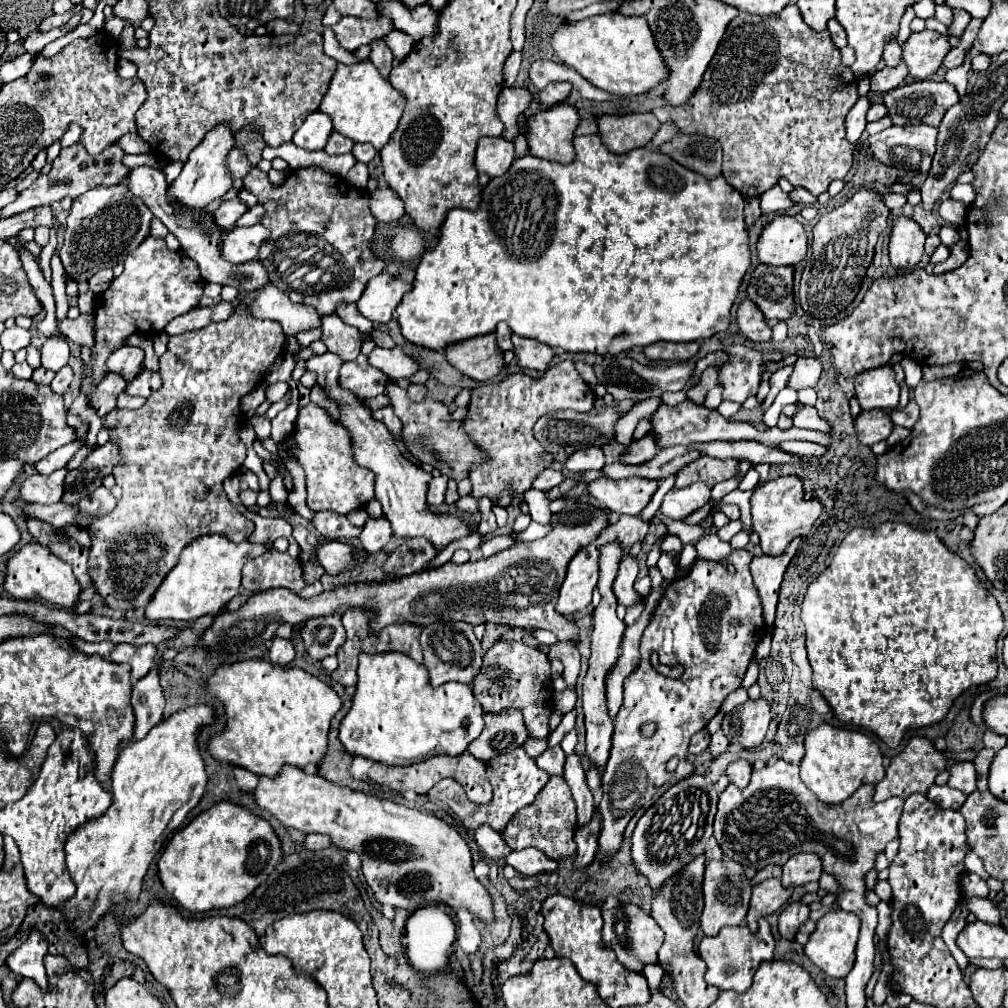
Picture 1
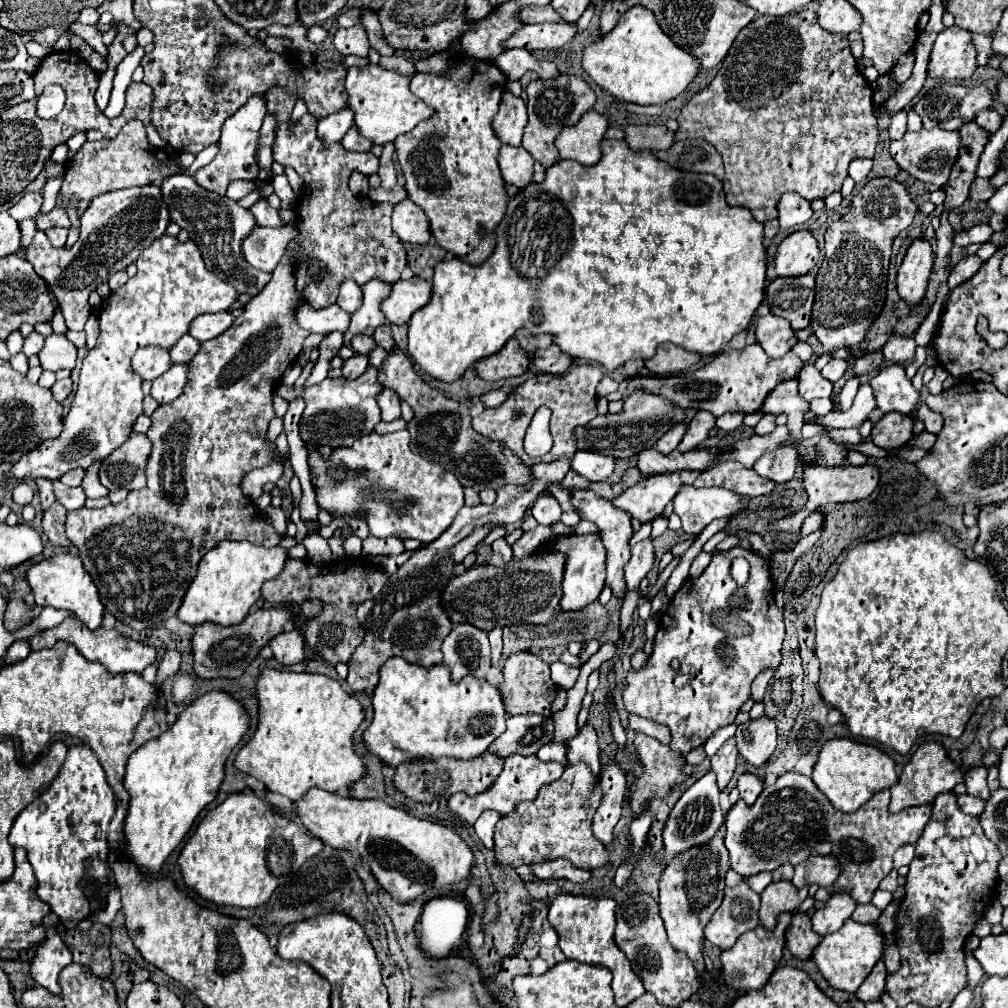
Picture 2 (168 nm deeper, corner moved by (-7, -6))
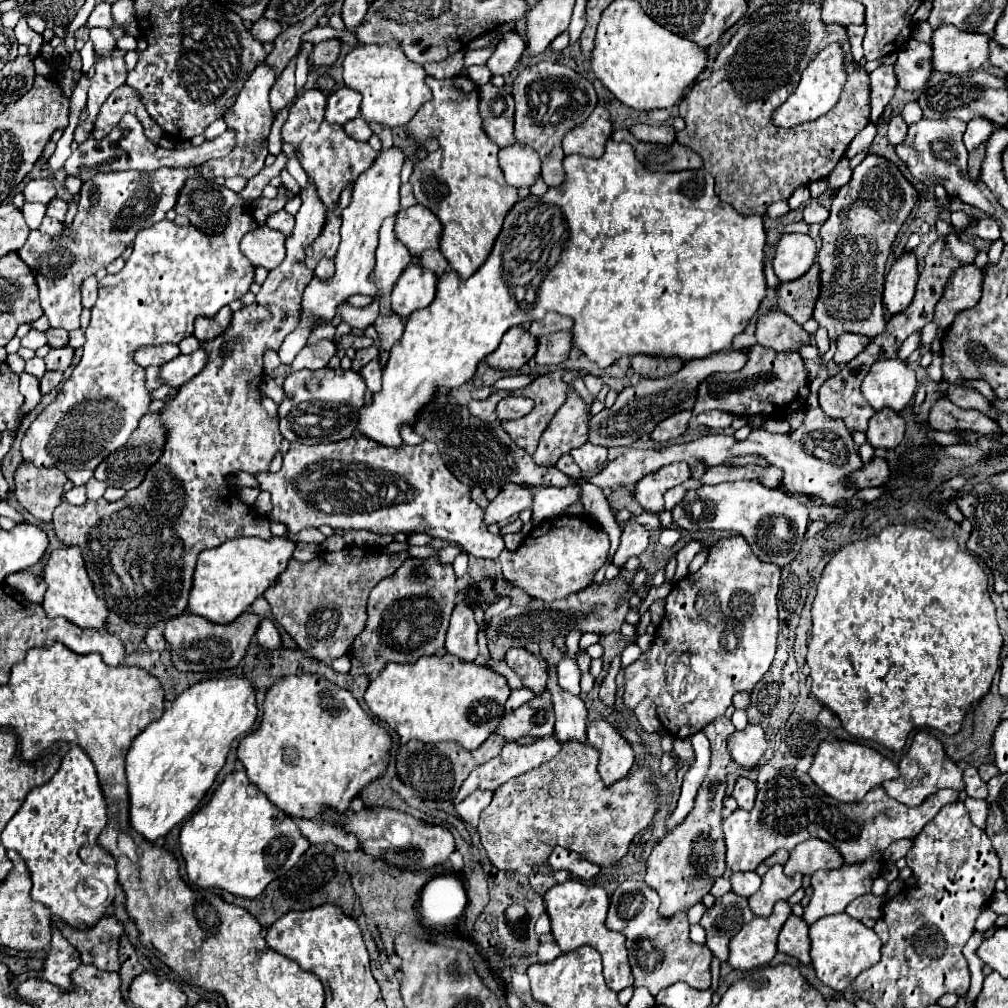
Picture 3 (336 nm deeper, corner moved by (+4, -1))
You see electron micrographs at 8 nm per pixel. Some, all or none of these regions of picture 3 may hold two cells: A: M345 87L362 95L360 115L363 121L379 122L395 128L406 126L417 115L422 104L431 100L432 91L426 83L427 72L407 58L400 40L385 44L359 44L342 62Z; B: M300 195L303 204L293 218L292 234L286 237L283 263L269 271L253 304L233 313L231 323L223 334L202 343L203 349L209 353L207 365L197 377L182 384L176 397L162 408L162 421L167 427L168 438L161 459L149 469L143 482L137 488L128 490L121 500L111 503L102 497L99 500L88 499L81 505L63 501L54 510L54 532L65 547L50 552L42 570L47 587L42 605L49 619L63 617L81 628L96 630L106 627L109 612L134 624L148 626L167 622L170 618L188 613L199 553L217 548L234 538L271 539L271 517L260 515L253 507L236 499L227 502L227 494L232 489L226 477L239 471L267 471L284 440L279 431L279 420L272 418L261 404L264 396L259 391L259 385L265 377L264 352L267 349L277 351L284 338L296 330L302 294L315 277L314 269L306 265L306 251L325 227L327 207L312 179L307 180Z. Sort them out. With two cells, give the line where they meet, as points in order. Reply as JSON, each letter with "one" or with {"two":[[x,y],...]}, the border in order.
{"A":"one","B":{"two":[[65,546],[76,546],[80,550],[86,574],[92,583],[93,589],[110,611]]}}

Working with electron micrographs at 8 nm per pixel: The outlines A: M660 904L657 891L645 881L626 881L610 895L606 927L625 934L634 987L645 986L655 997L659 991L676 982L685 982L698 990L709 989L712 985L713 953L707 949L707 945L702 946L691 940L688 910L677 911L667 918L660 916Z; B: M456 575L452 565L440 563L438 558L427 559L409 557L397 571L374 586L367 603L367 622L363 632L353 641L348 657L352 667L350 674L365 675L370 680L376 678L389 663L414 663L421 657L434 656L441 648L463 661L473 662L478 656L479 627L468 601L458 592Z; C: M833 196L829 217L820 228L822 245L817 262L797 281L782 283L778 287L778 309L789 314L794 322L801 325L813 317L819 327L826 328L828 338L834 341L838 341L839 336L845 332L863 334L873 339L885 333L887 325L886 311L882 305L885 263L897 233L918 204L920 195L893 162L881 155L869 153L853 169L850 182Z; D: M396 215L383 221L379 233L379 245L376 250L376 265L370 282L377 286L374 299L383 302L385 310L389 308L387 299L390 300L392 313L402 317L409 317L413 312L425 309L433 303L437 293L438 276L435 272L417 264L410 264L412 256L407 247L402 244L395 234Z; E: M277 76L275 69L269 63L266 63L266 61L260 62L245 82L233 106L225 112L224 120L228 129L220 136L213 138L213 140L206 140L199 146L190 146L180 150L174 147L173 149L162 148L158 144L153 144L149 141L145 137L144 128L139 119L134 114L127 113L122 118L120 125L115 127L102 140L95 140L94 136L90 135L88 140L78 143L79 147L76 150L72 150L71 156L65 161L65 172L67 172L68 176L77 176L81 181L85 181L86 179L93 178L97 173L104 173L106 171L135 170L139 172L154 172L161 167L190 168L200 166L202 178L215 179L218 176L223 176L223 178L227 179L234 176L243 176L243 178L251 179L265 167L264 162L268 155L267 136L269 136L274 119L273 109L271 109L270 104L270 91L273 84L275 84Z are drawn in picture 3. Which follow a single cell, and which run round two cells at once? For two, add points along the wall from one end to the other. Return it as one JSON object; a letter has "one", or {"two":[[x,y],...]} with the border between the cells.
{"A":"one","B":{"two":[[459,594],[455,599],[450,615],[444,641],[446,647]]},"C":{"two":[[816,262],[820,268],[820,287],[819,296],[816,299],[812,313],[813,316]]},"D":{"two":[[410,265],[398,276],[390,291],[389,298]]},"E":{"two":[[228,128],[235,130],[232,149],[226,155],[208,159],[200,166]]}}

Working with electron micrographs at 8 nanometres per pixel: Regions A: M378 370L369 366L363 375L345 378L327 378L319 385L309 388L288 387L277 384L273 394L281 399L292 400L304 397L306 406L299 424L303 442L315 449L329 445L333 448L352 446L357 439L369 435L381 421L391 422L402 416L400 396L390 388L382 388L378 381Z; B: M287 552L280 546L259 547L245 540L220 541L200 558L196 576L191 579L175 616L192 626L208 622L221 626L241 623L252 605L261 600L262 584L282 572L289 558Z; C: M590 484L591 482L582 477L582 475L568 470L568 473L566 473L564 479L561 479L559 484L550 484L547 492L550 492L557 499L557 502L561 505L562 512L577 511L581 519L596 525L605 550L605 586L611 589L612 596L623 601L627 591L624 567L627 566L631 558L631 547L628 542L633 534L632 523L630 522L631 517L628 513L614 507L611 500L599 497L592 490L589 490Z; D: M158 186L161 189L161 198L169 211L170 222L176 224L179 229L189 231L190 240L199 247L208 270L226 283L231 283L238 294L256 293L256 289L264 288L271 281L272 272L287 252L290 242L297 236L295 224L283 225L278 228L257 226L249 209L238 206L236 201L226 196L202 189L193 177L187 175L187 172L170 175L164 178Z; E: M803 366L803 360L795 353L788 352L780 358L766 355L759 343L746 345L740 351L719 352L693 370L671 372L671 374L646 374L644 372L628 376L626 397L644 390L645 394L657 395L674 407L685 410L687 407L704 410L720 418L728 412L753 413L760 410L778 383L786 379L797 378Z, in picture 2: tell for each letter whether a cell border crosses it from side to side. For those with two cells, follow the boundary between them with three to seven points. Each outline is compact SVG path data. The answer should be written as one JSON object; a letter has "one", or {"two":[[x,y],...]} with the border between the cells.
{"A":{"two":[[383,388],[376,397],[381,418]]},"B":"one","C":{"two":[[559,485],[566,488],[576,487],[588,490]]},"D":{"two":[[256,226],[241,241],[241,253],[251,266],[259,270],[271,272]]},"E":"one"}

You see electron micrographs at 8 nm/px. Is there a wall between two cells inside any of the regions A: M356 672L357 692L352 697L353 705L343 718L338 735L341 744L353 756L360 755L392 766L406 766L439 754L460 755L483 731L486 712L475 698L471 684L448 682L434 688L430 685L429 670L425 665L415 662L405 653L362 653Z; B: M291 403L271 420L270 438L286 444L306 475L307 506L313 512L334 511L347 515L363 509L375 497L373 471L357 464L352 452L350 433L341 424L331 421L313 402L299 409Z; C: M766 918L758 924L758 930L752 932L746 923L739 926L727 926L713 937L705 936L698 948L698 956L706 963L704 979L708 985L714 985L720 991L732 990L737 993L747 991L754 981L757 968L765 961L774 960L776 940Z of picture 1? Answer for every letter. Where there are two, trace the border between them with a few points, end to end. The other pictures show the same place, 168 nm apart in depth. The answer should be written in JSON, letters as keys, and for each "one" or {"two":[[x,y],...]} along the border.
{"A":"one","B":{"two":[[300,409],[293,421],[294,426],[283,440],[284,442]]},"C":"one"}

